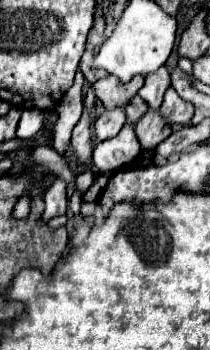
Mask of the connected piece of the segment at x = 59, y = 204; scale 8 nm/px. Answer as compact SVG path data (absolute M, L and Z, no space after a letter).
M54 178L54 182L48 186L44 194L44 222L48 222L52 216L64 214L68 208L68 196L66 196L66 182L62 178Z

